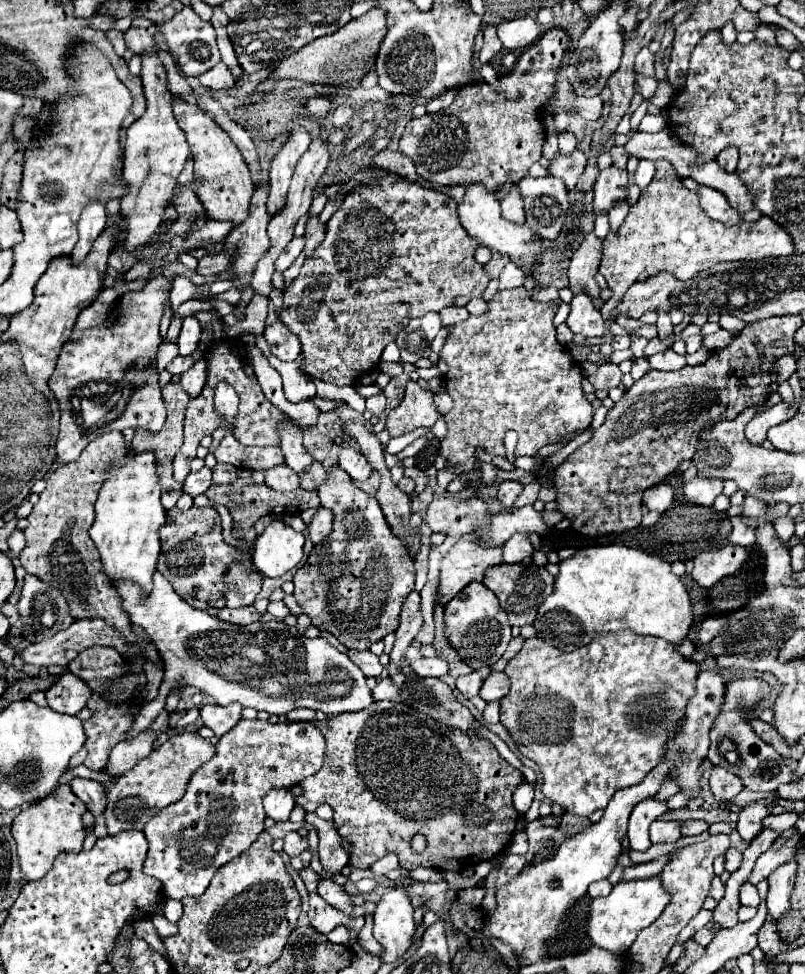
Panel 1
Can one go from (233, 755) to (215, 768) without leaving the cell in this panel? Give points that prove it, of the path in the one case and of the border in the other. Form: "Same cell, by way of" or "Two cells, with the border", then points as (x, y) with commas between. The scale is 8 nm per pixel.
Same cell, by way of (220, 761)

